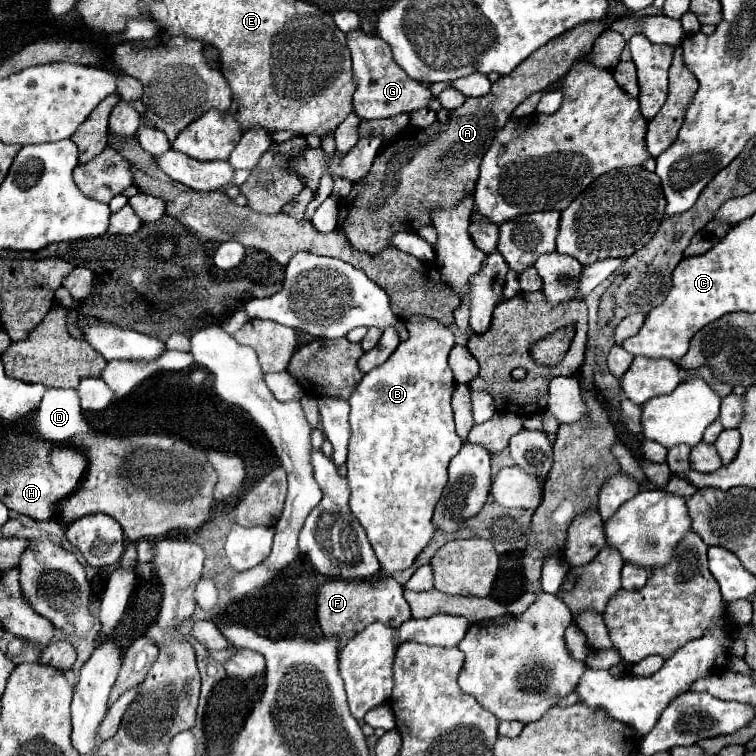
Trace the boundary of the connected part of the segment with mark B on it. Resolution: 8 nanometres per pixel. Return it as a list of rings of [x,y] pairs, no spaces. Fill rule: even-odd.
[[[411,316],[407,320],[407,342],[401,342],[397,350],[389,356],[385,364],[367,372],[357,384],[353,396],[349,398],[351,414],[351,440],[347,454],[347,480],[351,488],[351,512],[361,522],[367,538],[381,562],[381,578],[393,572],[405,570],[413,564],[417,554],[431,540],[435,528],[431,524],[433,508],[447,484],[449,460],[463,446],[461,438],[455,434],[451,392],[455,386],[453,372],[447,366],[449,350],[453,348],[453,332],[429,320],[425,316]]]

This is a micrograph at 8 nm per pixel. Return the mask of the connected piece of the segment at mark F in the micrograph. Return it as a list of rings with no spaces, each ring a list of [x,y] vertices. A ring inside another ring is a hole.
[[[327,580],[319,586],[317,592],[317,622],[323,630],[323,636],[345,636],[341,648],[357,634],[361,628],[371,622],[383,622],[387,626],[399,626],[411,618],[409,604],[403,598],[403,586],[395,580],[365,580],[365,582],[347,582],[347,580]]]

